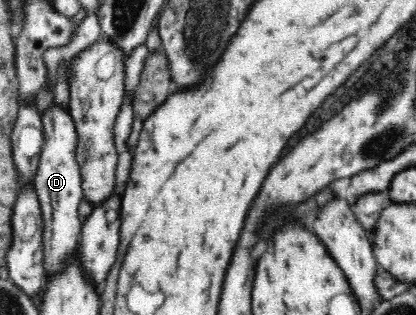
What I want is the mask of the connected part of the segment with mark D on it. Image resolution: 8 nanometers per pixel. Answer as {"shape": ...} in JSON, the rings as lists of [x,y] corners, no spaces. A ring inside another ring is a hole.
{"shape":[[[52,102],[41,116],[45,142],[32,184],[38,194],[38,204],[40,204],[43,218],[42,256],[44,256],[44,270],[46,270],[47,279],[48,276],[60,271],[60,268],[67,264],[71,253],[75,252],[79,245],[82,224],[78,215],[78,206],[84,198],[84,194],[75,154],[78,134],[69,108],[58,106]]]}

